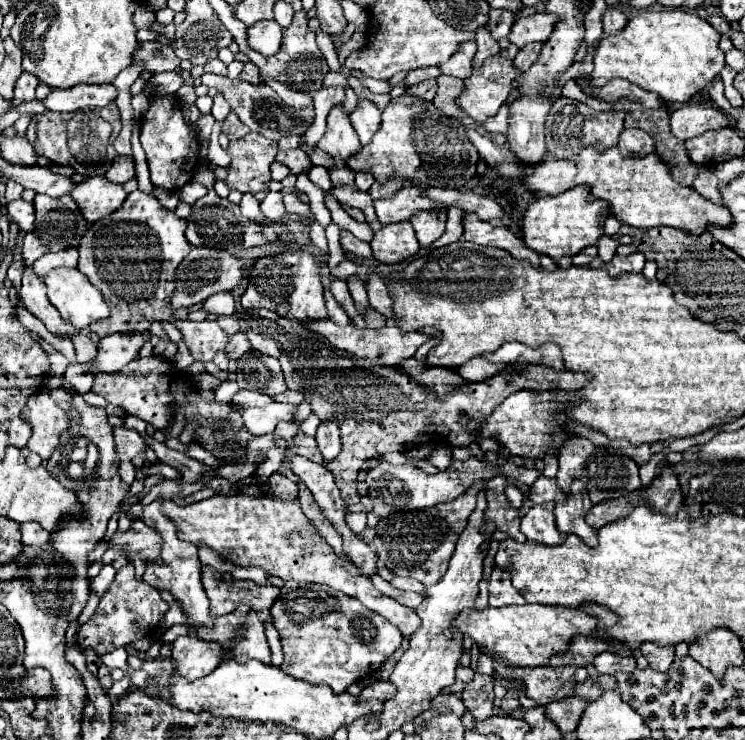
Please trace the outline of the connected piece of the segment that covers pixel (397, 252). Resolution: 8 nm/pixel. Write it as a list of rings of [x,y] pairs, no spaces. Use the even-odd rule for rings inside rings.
[[[410,221],[384,225],[380,231],[376,231],[370,245],[372,245],[376,261],[386,265],[406,261],[420,251],[420,243],[412,231]]]

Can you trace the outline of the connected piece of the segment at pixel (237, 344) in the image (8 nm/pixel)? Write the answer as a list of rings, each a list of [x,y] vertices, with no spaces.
[[[244,333],[232,335],[232,337],[230,337],[230,343],[228,343],[228,357],[230,357],[230,359],[240,359],[246,351],[250,351],[248,337],[244,337]]]

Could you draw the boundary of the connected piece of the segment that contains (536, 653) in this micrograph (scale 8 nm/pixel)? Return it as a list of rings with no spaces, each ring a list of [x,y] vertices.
[[[506,605],[486,609],[466,609],[456,617],[456,629],[462,635],[470,635],[474,643],[496,653],[498,661],[506,661],[514,667],[546,667],[550,657],[564,655],[576,635],[592,637],[598,619],[564,605]]]

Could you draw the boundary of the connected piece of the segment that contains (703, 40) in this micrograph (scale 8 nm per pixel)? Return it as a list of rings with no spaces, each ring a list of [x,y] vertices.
[[[642,11],[628,21],[626,29],[614,37],[600,41],[594,55],[592,85],[602,87],[622,77],[630,83],[660,95],[668,103],[686,103],[700,95],[720,75],[724,67],[724,51],[718,47],[720,33],[694,13]]]

